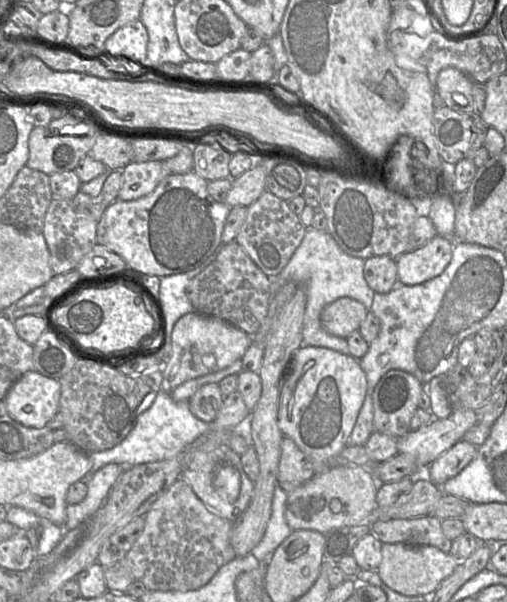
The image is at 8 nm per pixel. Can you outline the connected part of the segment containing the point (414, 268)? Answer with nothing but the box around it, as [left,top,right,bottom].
[397,235,454,286]

